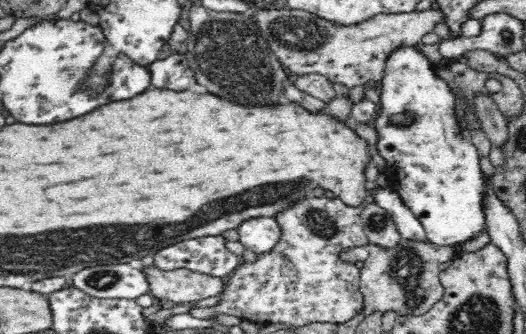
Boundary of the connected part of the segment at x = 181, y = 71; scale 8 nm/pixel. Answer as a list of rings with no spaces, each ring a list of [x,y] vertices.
[[[170,54],[169,56],[157,58],[150,66],[147,67],[150,73],[150,85],[157,89],[171,89],[171,91],[185,91],[195,83],[193,72],[189,69],[183,54]]]

